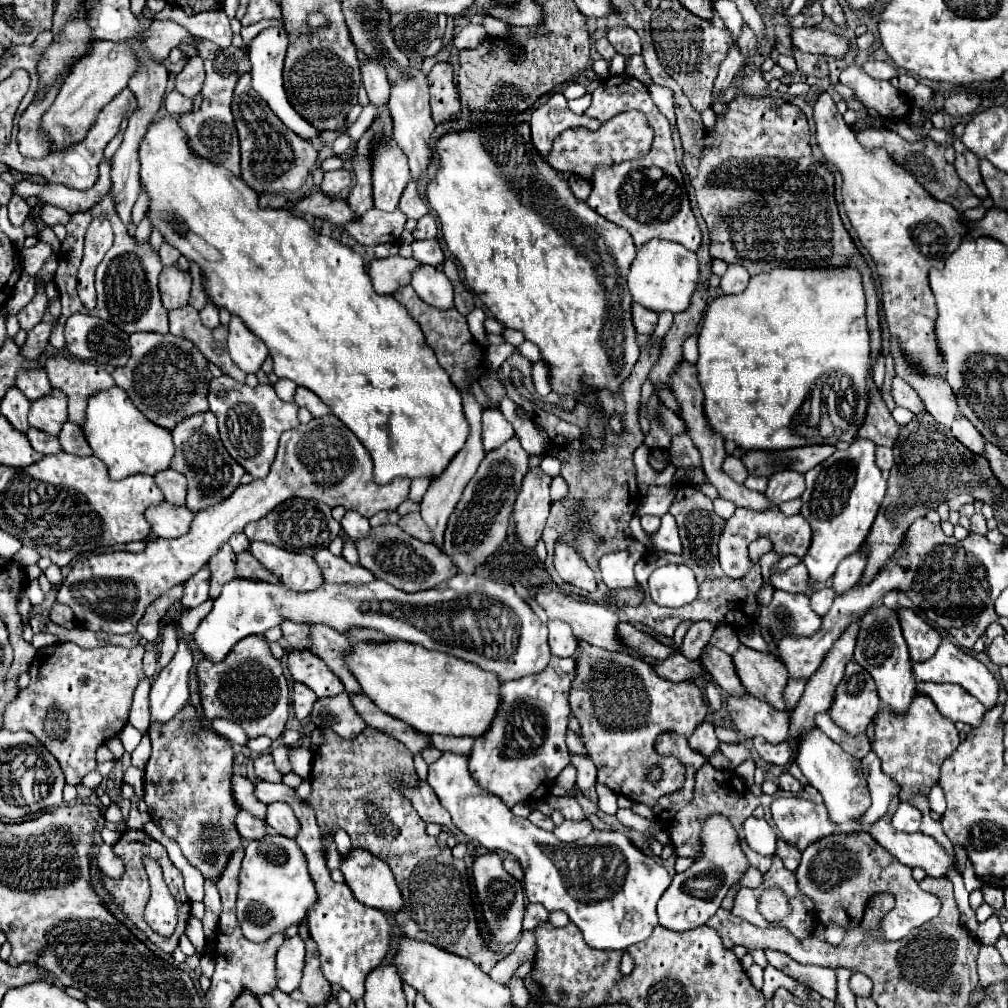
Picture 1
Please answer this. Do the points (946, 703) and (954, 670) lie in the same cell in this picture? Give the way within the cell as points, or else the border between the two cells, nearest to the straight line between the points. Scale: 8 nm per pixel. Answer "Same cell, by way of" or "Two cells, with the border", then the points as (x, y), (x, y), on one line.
Two cells, with the border (918, 683), (958, 684), (981, 702), (988, 711)

